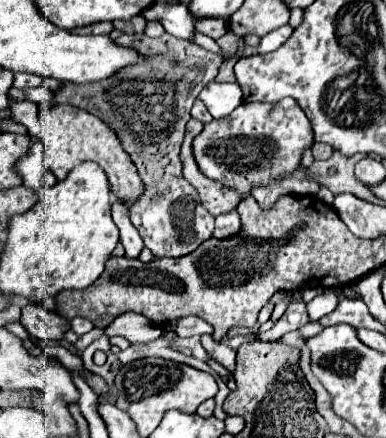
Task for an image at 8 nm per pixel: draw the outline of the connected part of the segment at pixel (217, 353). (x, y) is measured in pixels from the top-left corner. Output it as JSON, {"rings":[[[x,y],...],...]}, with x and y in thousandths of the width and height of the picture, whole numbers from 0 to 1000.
{"rings":[[[526,765],[526,769],[521,769],[521,783],[526,783],[531,801],[536,801],[567,833],[578,833],[593,852],[609,847],[609,801],[604,801],[598,792],[588,792],[583,783],[573,788],[573,783],[552,779],[547,765]]]}

